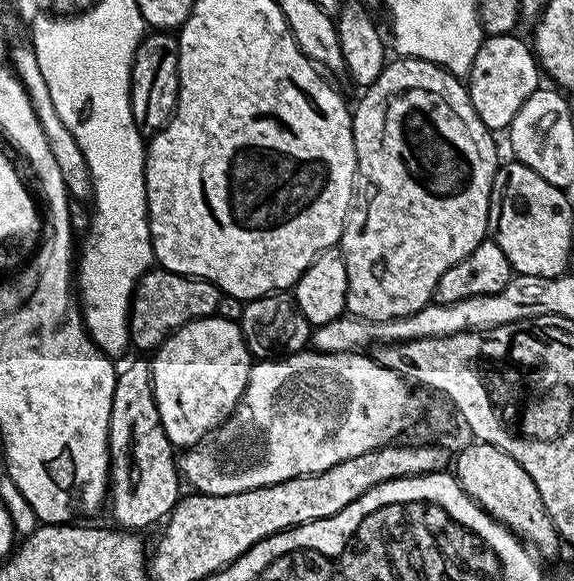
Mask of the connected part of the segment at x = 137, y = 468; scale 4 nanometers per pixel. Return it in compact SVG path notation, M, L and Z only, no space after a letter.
M134 357L126 368L118 371L118 380L116 381L116 389L112 393L112 417L110 418L110 485L108 492L108 511L114 514L113 522L122 529L142 529L138 527L150 527L153 523L161 524L166 516L170 514L171 509L178 503L180 498L180 490L178 491L178 483L180 484L180 463L176 458L176 448L174 444L168 441L168 433L164 433L164 425L160 421L160 409L156 405L156 397L154 396L154 368L151 360L146 357Z

